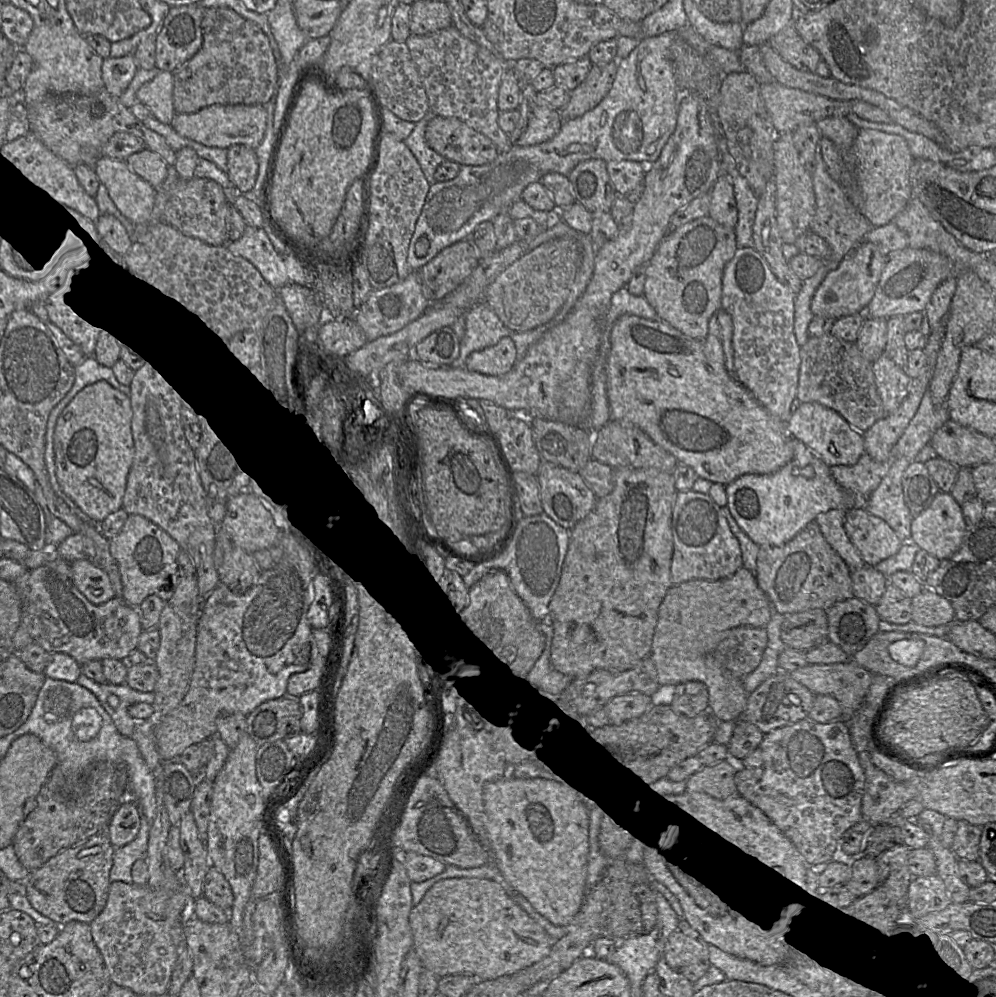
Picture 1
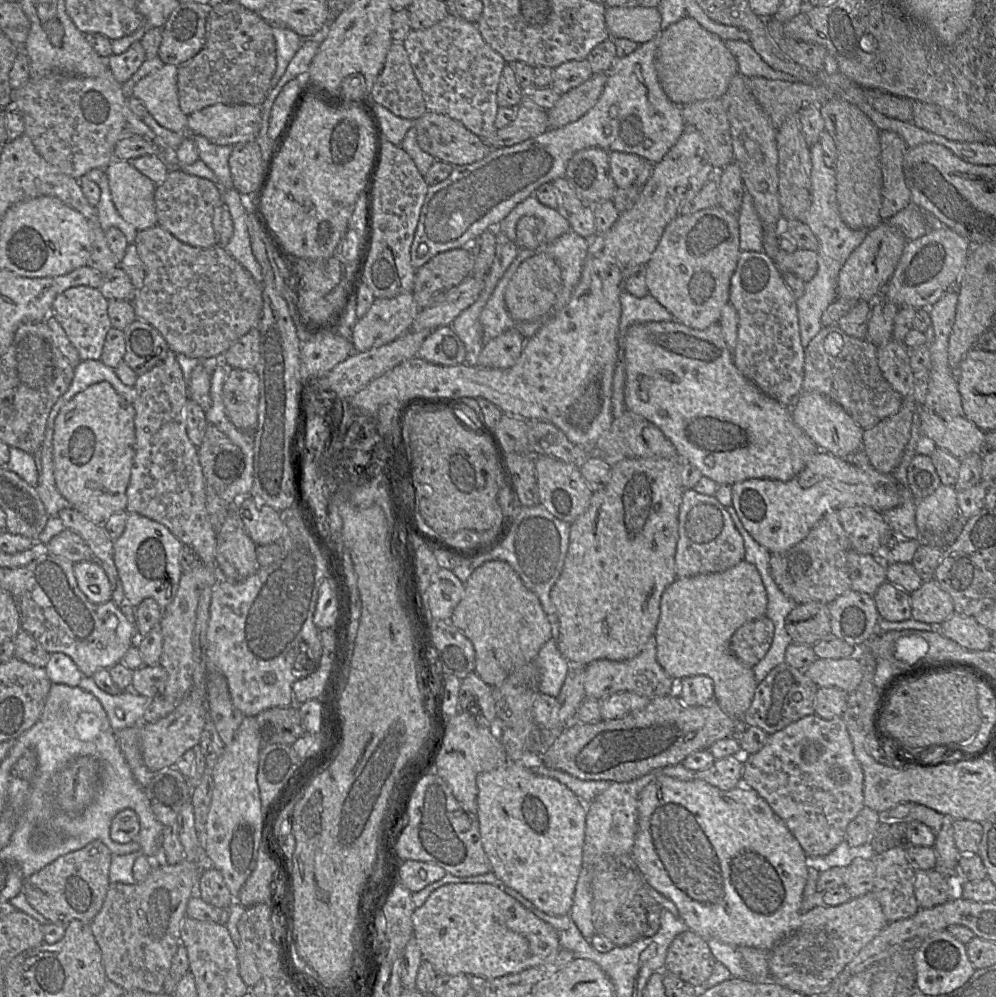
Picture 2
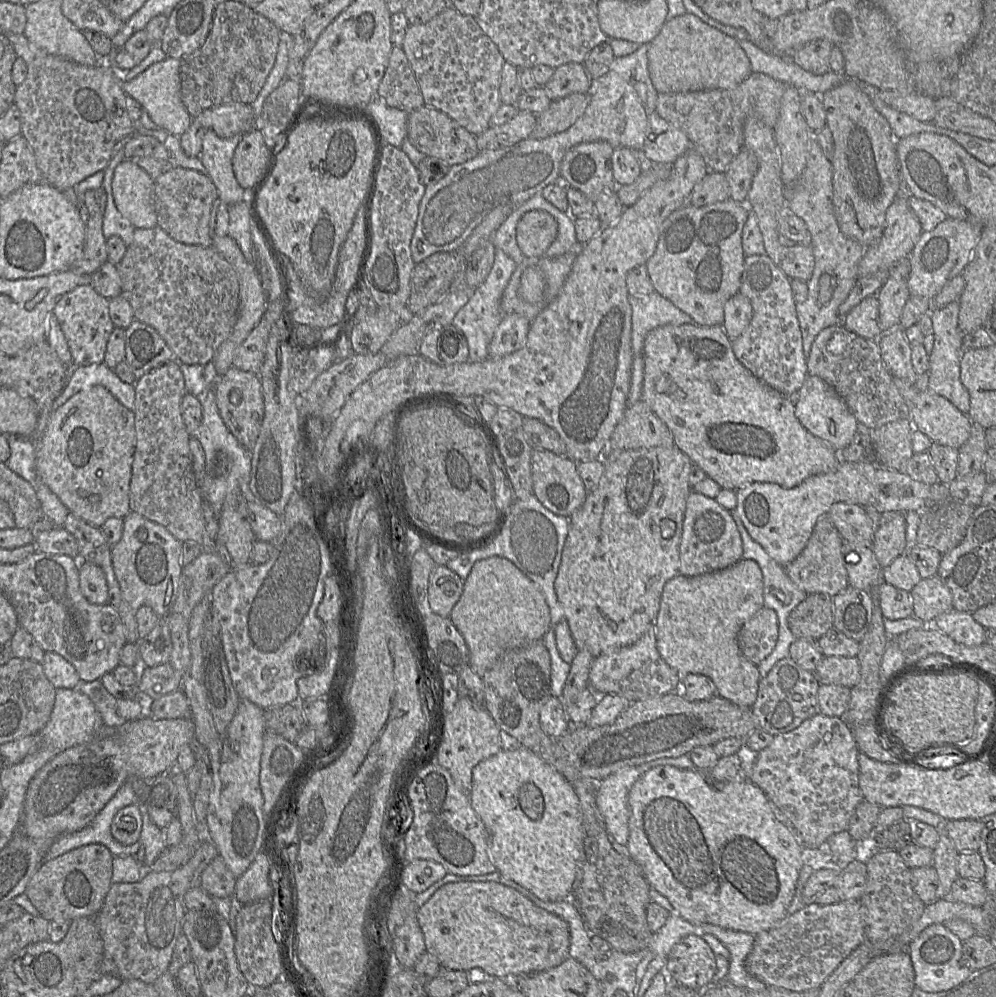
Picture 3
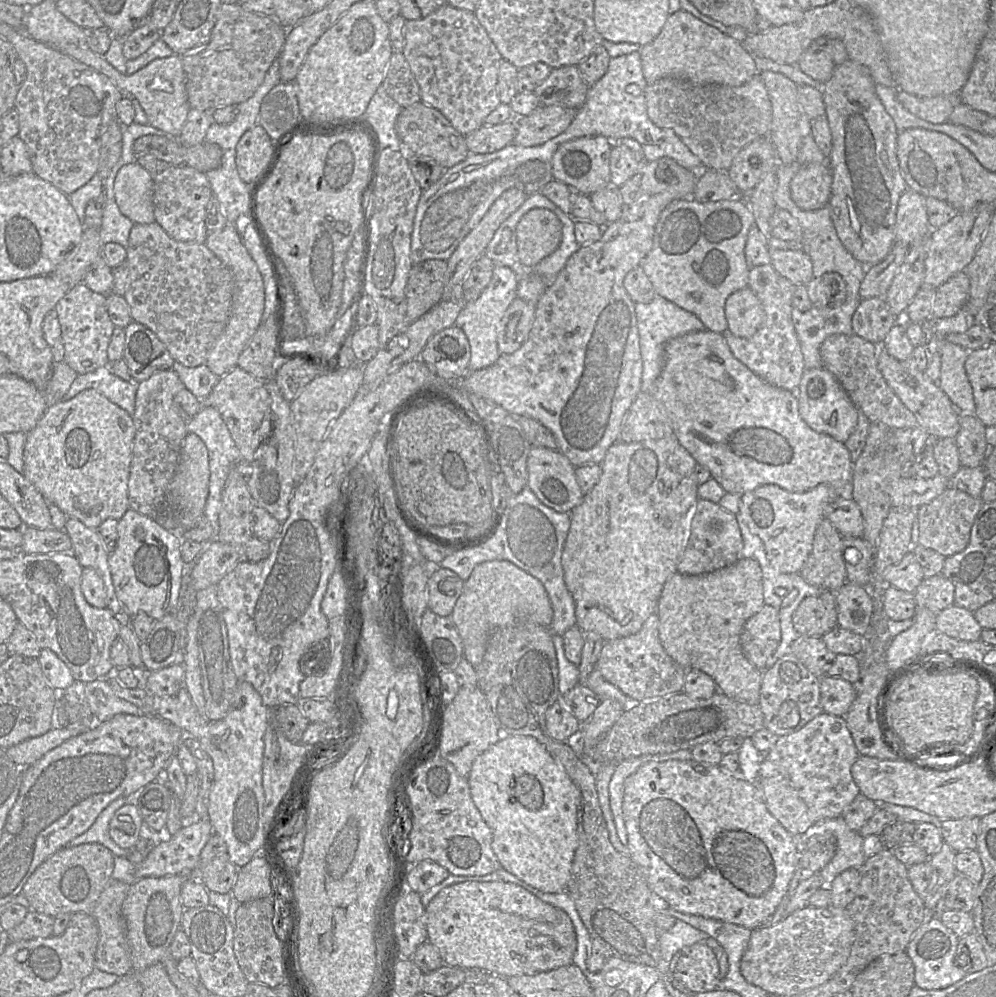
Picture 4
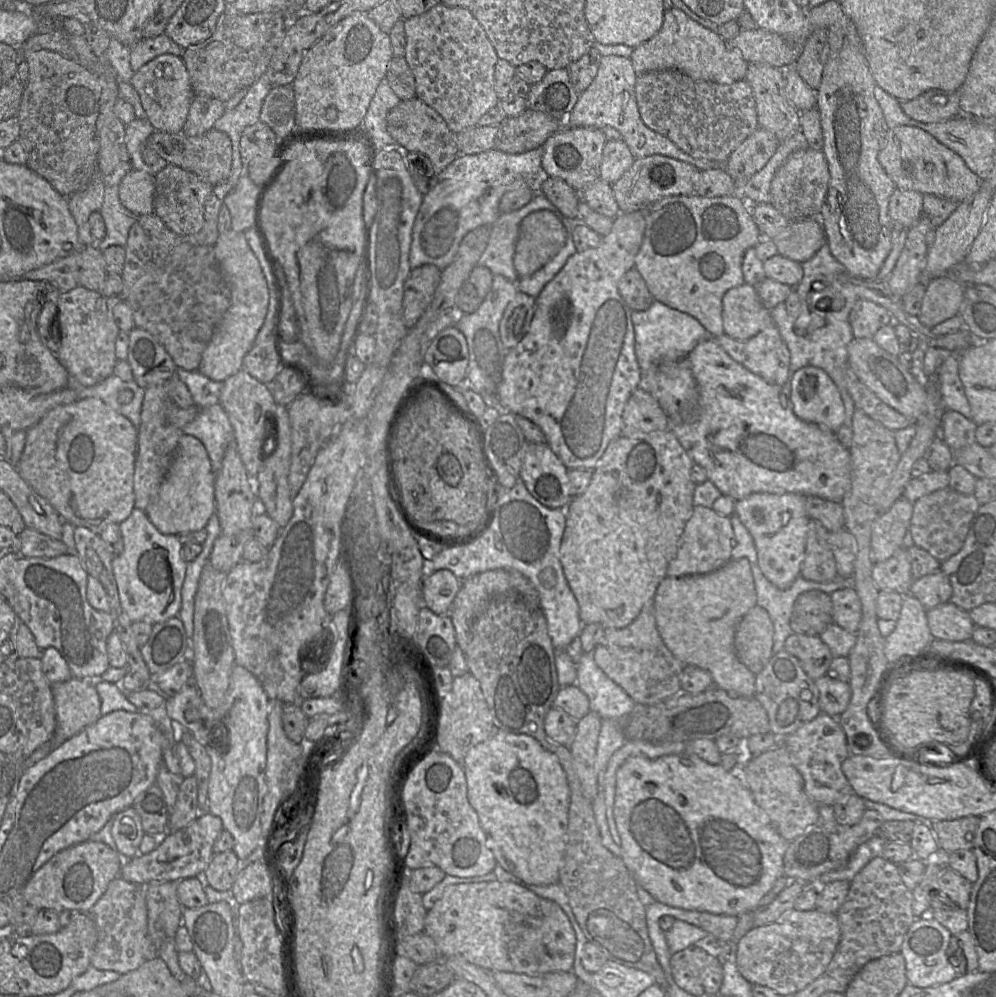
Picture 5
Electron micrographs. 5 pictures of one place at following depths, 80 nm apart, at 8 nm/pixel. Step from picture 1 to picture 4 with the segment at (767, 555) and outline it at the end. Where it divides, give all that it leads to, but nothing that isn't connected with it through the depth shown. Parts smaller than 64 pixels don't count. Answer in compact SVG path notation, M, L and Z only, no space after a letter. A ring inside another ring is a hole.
M827 519L819 523L812 550L799 572L808 584L834 592L846 584L846 569L842 558L843 537Z

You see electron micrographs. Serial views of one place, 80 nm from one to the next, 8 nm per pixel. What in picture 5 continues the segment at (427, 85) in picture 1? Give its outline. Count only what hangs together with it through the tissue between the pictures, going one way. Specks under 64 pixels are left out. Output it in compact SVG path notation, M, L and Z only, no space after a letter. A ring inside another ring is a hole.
M439 3L428 11L405 19L404 58L415 79L416 97L433 108L457 134L476 126L480 118L500 102L495 92L495 66L499 57L485 30L469 8Z

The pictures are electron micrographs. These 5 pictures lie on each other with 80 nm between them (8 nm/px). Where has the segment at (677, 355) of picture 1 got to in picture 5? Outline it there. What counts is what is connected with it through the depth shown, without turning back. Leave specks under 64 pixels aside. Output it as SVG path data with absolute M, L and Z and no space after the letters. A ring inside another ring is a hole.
M709 337L699 342L689 352L686 359L690 364L693 376L697 383L699 405L692 418L688 418L685 421L671 421L670 419L670 429L674 432L678 441L691 457L694 464L698 464L705 469L708 480L717 487L723 496L728 496L733 500L738 501L754 493L799 494L823 498L839 503L842 501L851 487L850 451L840 443L835 431L831 431L815 423L805 422L795 415L791 401L791 382L789 379L783 385L767 382L762 377L752 373L743 365L735 361L714 337Z

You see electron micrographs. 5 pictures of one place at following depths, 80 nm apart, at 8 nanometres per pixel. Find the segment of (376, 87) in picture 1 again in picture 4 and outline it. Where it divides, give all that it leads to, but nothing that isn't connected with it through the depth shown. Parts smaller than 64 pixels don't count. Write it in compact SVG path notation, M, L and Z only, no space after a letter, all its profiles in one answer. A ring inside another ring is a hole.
M402 52L392 53L382 86L403 108L421 101L419 84Z

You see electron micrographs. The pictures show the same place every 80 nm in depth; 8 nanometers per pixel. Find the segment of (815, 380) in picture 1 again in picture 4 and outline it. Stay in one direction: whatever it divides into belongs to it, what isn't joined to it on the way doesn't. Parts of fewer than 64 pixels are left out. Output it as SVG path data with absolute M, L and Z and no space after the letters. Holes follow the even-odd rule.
M833 334L820 345L822 367L835 377L858 411L870 423L884 424L889 429L916 428L913 413L889 387L878 369L878 358L883 350L881 343L867 341L856 334Z

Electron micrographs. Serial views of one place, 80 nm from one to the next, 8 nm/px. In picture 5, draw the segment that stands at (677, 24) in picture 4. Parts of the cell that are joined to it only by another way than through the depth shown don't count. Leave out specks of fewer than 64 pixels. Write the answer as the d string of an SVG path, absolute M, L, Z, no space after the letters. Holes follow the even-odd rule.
M675 7L665 10L661 28L649 40L634 48L630 60L637 76L650 71L675 69L693 80L720 84L744 80L748 68L748 62L727 41Z

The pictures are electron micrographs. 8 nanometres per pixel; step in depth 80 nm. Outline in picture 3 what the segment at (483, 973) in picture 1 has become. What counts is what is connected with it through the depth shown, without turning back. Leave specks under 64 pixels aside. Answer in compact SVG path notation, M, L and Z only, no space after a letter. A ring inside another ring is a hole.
M447 883L418 908L416 917L424 936L426 952L435 956L441 967L449 970L480 968L490 977L514 979L556 967L569 957L568 924L562 918L537 907L518 891L500 883Z

